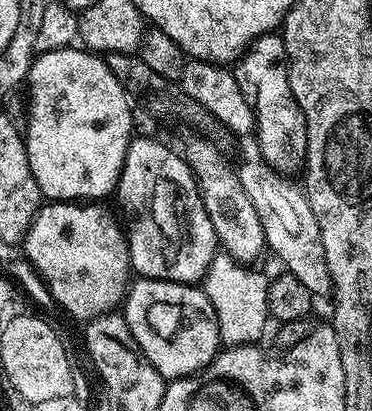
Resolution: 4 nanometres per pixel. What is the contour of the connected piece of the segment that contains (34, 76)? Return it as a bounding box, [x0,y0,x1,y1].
[23,46,134,202]

